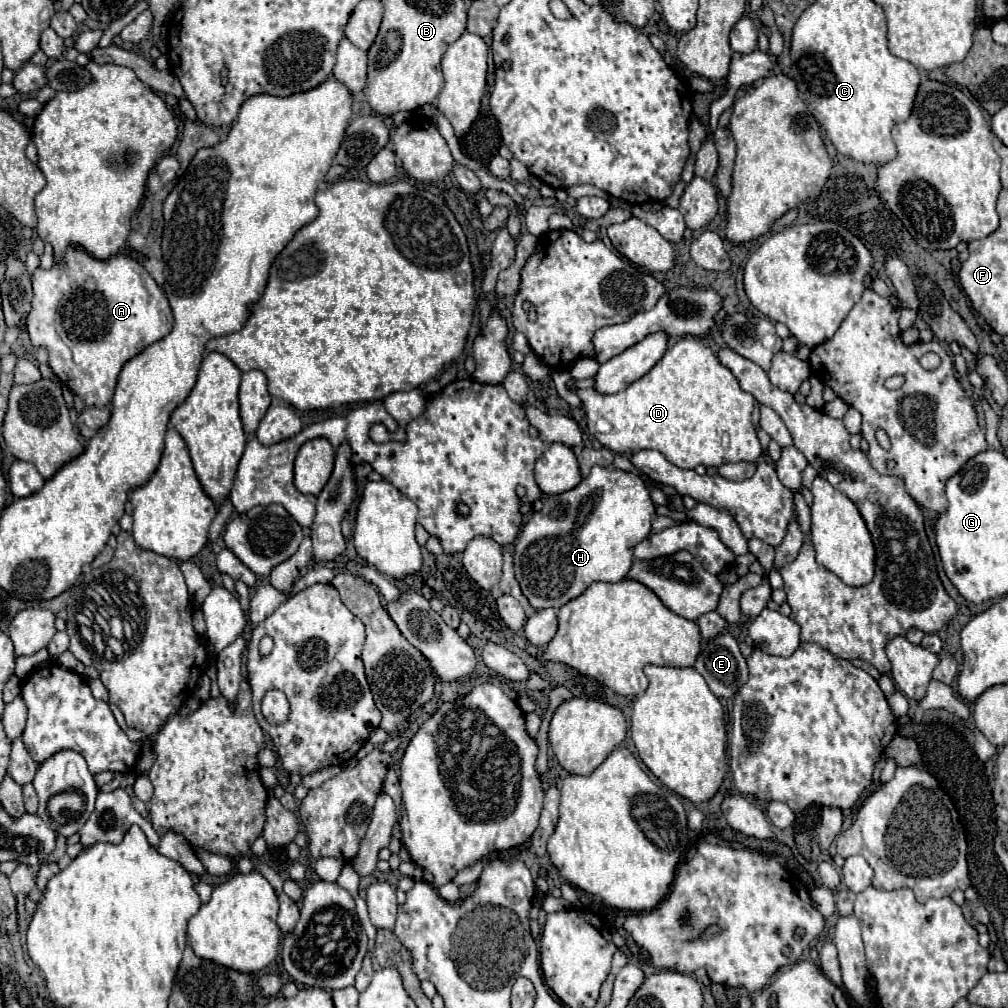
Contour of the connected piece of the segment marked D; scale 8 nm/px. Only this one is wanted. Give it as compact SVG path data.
M695 338L677 340L671 348L667 348L663 358L643 378L635 380L631 386L627 386L617 394L603 396L593 388L576 389L575 382L574 379L570 379L567 388L579 394L579 398L583 400L589 434L613 452L633 454L637 450L653 448L659 450L671 464L679 468L695 468L699 464L707 468L711 466L719 468L727 462L741 462L741 460L755 462L763 452L755 426L751 422L755 398L739 388L739 382L735 380L733 372L723 364L719 364L719 358L701 340Z

